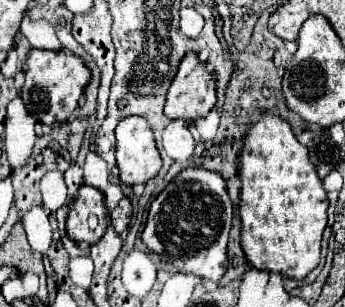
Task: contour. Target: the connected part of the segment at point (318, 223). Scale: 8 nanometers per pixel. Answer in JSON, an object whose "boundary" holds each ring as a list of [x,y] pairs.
{"boundary":[[[263,113],[259,121],[251,123],[237,155],[237,175],[241,179],[241,247],[247,261],[283,277],[307,277],[319,263],[329,203],[305,145],[295,139],[287,121]]]}

